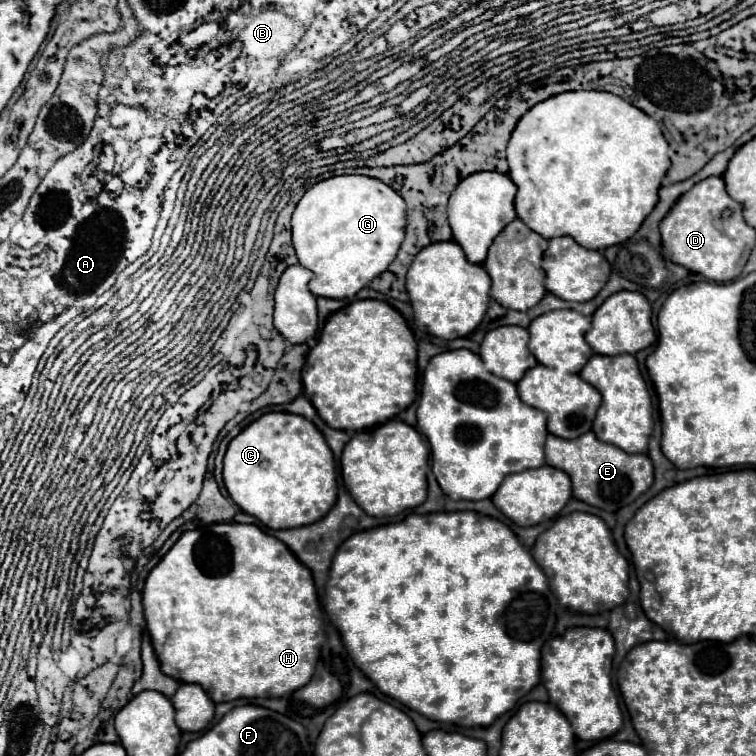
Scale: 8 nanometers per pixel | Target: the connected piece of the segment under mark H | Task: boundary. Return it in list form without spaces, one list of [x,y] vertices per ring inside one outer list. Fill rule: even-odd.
[[[219,522],[219,524],[201,526],[201,528],[195,528],[195,530],[181,534],[181,538],[175,542],[175,546],[149,572],[143,588],[143,608],[146,629],[151,634],[151,642],[153,642],[155,654],[159,656],[159,664],[161,664],[163,672],[179,682],[199,684],[211,696],[211,700],[215,704],[237,700],[237,698],[283,698],[283,696],[303,688],[303,684],[307,684],[315,672],[315,664],[317,664],[321,646],[325,642],[324,616],[316,594],[315,584],[313,584],[311,570],[307,566],[303,566],[281,540],[265,534],[255,524]]]

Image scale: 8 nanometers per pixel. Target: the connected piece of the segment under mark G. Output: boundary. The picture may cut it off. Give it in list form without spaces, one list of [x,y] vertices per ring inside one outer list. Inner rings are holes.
[[[333,176],[317,182],[303,194],[291,218],[293,248],[299,258],[299,264],[315,274],[315,278],[309,282],[311,292],[315,296],[333,300],[355,296],[373,278],[383,274],[395,260],[397,250],[405,238],[405,226],[405,202],[385,182],[367,176]]]

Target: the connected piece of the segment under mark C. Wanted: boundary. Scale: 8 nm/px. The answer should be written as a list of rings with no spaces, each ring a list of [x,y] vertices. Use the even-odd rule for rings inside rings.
[[[267,412],[231,440],[223,480],[231,500],[271,530],[313,524],[337,500],[336,462],[329,444],[313,422],[287,412]]]

